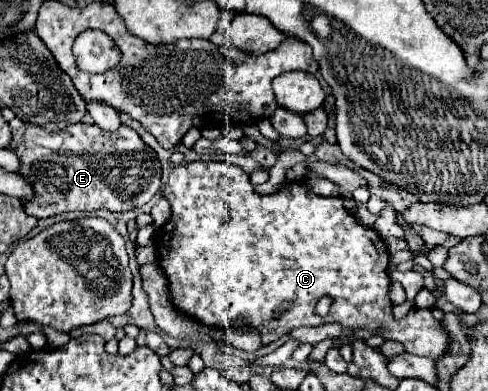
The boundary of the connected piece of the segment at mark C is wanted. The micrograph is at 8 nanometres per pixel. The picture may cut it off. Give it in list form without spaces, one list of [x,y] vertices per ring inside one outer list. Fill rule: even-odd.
[[[198,160],[198,162],[186,162],[182,166],[176,166],[172,172],[170,172],[170,178],[166,182],[166,188],[164,188],[164,198],[170,202],[172,206],[172,218],[170,222],[166,224],[166,228],[162,226],[162,236],[166,240],[156,240],[156,248],[158,248],[158,262],[168,278],[168,288],[170,288],[170,296],[172,296],[172,302],[174,306],[180,310],[180,312],[186,312],[194,318],[198,318],[202,324],[206,326],[222,326],[222,328],[240,328],[240,326],[254,326],[260,330],[262,334],[262,344],[270,344],[274,342],[276,338],[280,338],[282,334],[290,332],[292,328],[298,328],[298,326],[320,326],[320,324],[328,324],[328,322],[338,322],[346,328],[366,328],[366,330],[382,330],[382,336],[386,340],[398,340],[406,346],[406,352],[410,354],[416,354],[416,356],[426,356],[426,358],[440,358],[446,350],[448,350],[448,334],[444,332],[442,324],[438,320],[434,320],[432,312],[430,310],[416,310],[416,312],[409,312],[401,319],[396,319],[392,316],[392,302],[388,298],[388,286],[390,286],[390,276],[388,276],[388,262],[390,262],[390,254],[384,246],[384,240],[374,234],[372,228],[368,226],[362,226],[346,208],[344,208],[344,200],[340,196],[316,196],[308,186],[302,186],[302,188],[292,188],[292,190],[278,190],[274,194],[258,194],[254,190],[254,186],[250,184],[250,176],[240,168],[240,166],[234,166],[234,164],[228,164],[228,162],[204,162],[204,160]],[[328,294],[332,296],[332,306],[330,306],[330,312],[326,314],[326,318],[318,316],[316,314],[316,304],[318,300]],[[282,304],[290,304],[288,310],[284,310],[280,314],[280,318],[274,316],[276,308],[282,306]]]

